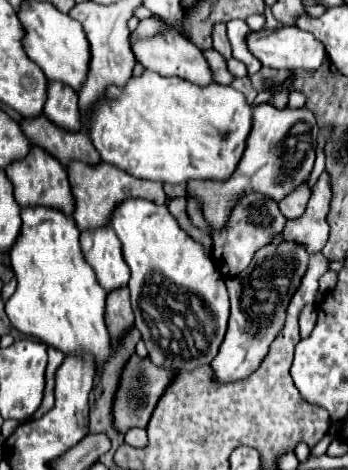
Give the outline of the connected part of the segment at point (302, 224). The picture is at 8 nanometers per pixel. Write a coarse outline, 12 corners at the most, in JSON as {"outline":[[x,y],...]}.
{"outline":[[329,178],[313,188],[305,214],[285,224],[283,242],[319,252],[329,236]]}

